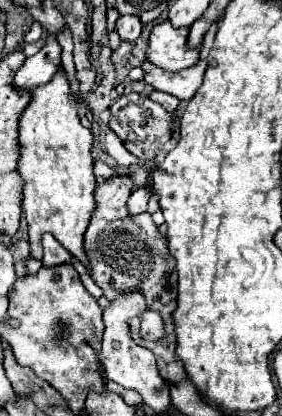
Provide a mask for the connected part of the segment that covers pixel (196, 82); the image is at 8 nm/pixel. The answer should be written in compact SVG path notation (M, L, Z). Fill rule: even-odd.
M201 59L197 65L193 65L189 69L181 69L177 73L159 69L157 65L153 65L149 61L143 61L141 67L145 71L145 81L149 85L153 85L157 91L175 95L177 99L183 99L183 101L189 101L203 83L207 63Z

